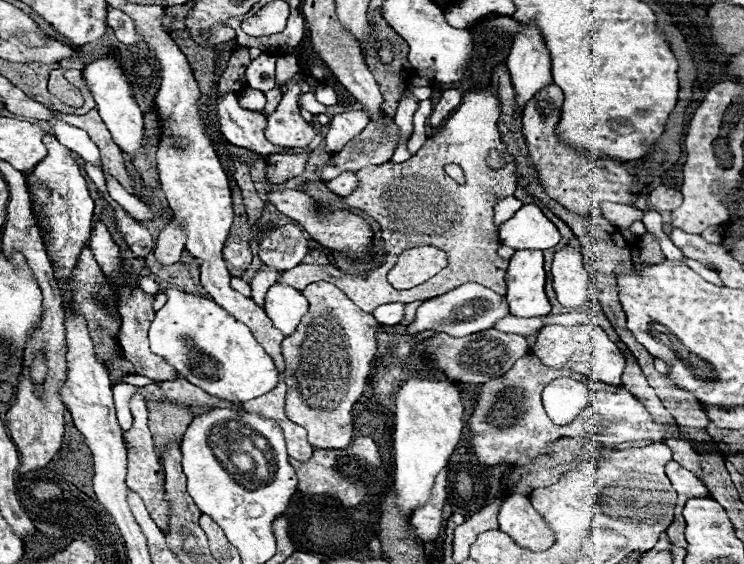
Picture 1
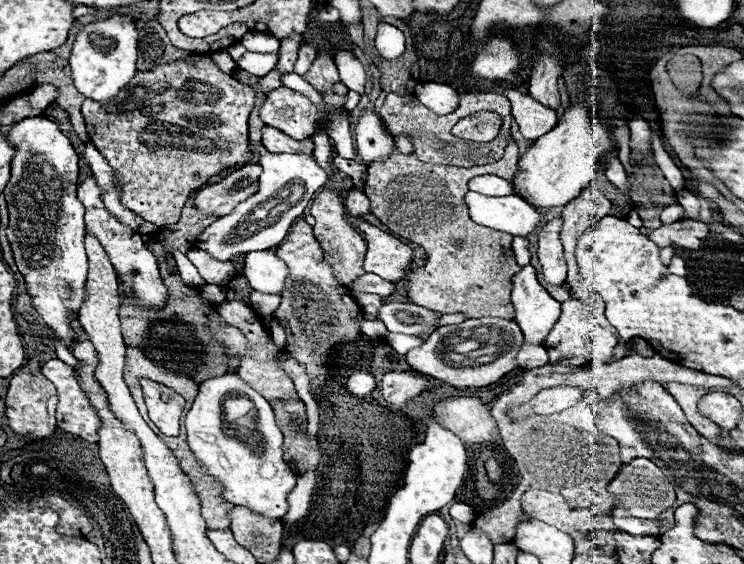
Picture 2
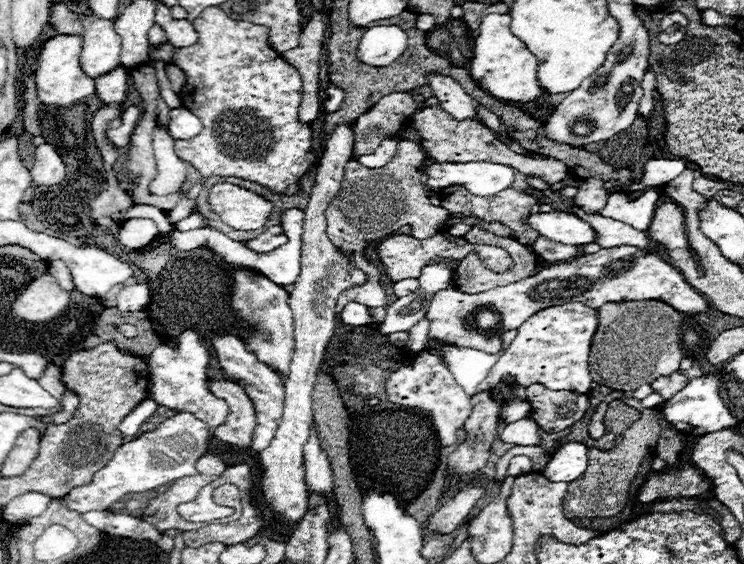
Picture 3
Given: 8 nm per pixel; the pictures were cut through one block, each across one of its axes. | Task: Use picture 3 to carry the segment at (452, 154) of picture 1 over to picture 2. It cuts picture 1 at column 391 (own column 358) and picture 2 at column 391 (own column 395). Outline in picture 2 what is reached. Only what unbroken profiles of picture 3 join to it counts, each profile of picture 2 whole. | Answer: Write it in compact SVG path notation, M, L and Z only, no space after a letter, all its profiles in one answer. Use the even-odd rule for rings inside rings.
M514 138L508 140L504 156L494 162L472 168L458 166L446 166L441 164L428 164L420 162L414 154L406 156L398 150L392 152L390 160L374 162L368 166L368 176L364 184L364 194L370 200L370 212L396 236L408 238L416 244L420 244L428 258L426 264L420 268L410 266L406 272L406 300L442 314L456 314L462 312L468 318L514 318L514 308L510 304L510 290L512 290L512 276L520 270L516 264L514 252L512 252L512 236L506 236L506 232L494 232L492 228L482 228L466 216L466 202L464 196L468 192L468 180L470 176L478 176L482 172L490 172L508 180L514 180L514 174L518 170L518 144Z

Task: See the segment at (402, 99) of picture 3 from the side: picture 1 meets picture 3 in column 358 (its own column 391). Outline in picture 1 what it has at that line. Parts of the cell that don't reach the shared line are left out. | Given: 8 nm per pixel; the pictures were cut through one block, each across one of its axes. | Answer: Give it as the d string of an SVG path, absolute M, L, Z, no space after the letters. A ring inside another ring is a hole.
M384 116L384 120L370 122L362 134L350 140L340 152L334 154L334 164L318 166L316 172L324 182L336 178L342 172L358 172L370 164L384 164L390 160L398 146L399 130L392 116Z

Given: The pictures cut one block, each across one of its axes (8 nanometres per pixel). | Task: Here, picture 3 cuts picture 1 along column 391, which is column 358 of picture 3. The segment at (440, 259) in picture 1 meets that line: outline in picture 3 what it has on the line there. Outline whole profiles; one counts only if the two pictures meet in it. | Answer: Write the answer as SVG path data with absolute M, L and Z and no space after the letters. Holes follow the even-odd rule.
M338 124L332 136L326 142L324 156L320 158L320 168L316 170L314 188L310 192L310 200L306 206L304 216L304 234L302 234L302 272L290 292L290 308L294 316L294 344L296 352L290 364L290 376L284 380L286 386L286 406L284 406L284 420L272 444L260 452L262 464L262 500L274 512L282 516L284 524L292 524L300 520L308 508L308 488L304 478L304 460L302 460L302 446L308 438L308 422L312 420L312 390L316 380L316 370L322 362L324 350L334 334L336 326L336 298L342 290L362 284L366 274L360 270L350 270L350 262L336 250L336 246L326 236L326 208L340 190L344 168L348 160L352 160L352 146L354 146L354 126L352 124Z

